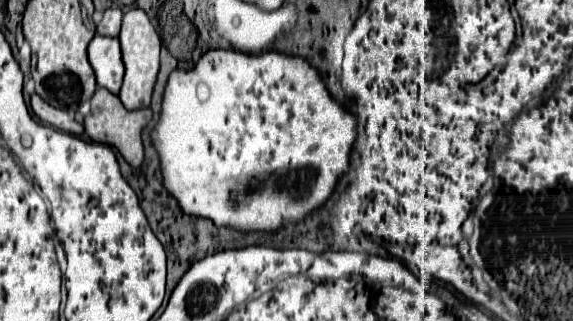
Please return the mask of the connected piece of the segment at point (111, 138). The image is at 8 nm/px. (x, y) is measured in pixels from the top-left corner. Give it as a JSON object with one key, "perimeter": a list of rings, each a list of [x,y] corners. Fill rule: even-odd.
{"perimeter":[[[97,88],[97,92],[91,98],[91,114],[85,118],[85,132],[93,142],[101,142],[107,146],[113,146],[121,152],[121,156],[131,164],[131,166],[141,166],[143,162],[143,144],[141,144],[141,130],[143,126],[151,120],[151,110],[141,108],[141,110],[127,110],[121,100],[111,94],[105,88]]]}

